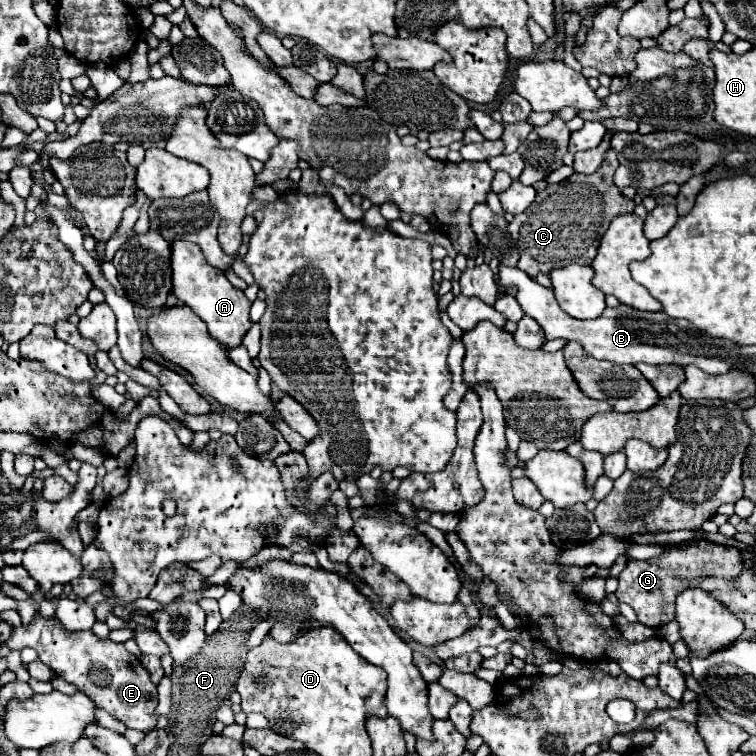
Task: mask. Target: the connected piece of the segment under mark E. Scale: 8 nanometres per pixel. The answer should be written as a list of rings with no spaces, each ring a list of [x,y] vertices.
[[[35,614],[27,628],[13,630],[7,646],[11,650],[21,650],[25,646],[35,648],[39,660],[55,670],[59,678],[75,684],[77,690],[85,692],[95,702],[95,706],[117,716],[127,728],[149,732],[157,726],[157,686],[151,682],[151,674],[143,668],[139,658],[129,654],[123,644],[99,640],[91,630],[69,632],[55,616],[43,618]]]

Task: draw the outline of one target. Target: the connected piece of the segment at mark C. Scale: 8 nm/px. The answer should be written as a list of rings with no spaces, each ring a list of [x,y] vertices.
[[[607,150],[605,162],[597,168],[595,174],[571,174],[559,184],[549,184],[545,190],[537,192],[533,206],[523,214],[515,214],[509,224],[511,240],[519,250],[517,266],[527,272],[531,278],[537,274],[547,274],[553,268],[583,264],[589,266],[601,238],[601,224],[607,230],[607,222],[615,214],[633,213],[635,203],[623,196],[621,190],[613,184],[613,172],[617,170],[617,156],[613,150]]]

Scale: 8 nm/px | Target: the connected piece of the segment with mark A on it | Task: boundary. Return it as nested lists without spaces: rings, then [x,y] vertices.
[[[173,240],[171,242],[171,280],[173,280],[173,294],[187,304],[199,318],[205,320],[209,334],[223,346],[231,348],[241,344],[243,334],[249,330],[249,308],[251,302],[243,294],[243,290],[235,288],[223,272],[211,268],[211,264],[203,258],[199,246],[187,240]]]

